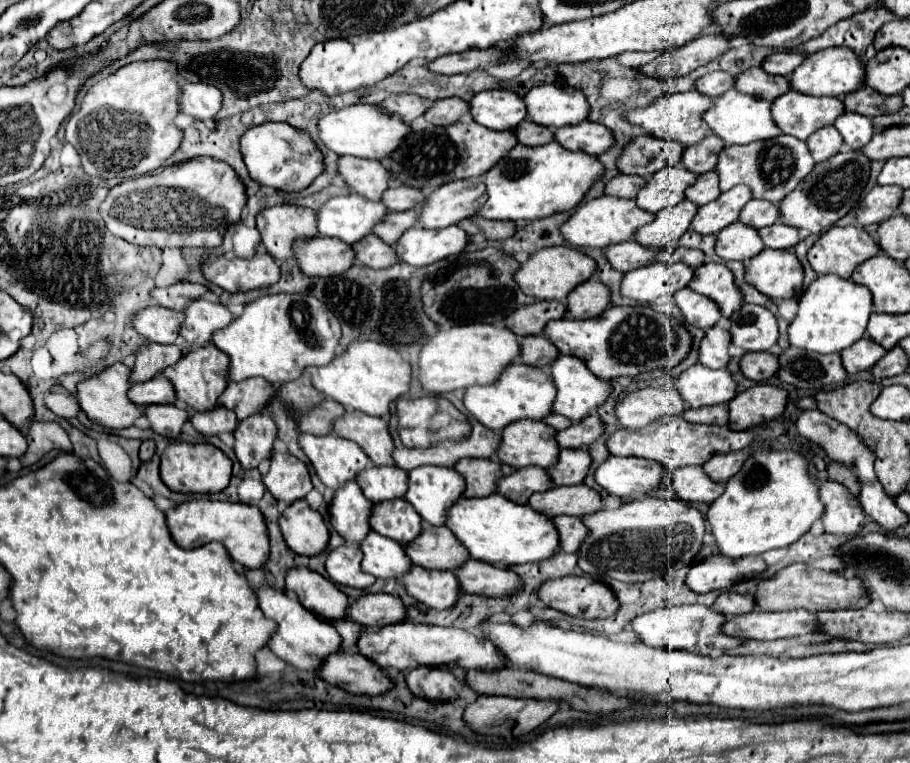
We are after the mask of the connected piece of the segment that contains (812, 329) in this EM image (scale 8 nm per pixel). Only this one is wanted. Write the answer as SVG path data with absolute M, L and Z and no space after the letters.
M835 274L819 276L799 298L797 318L789 326L789 342L795 348L815 350L819 354L833 354L849 348L863 338L869 316L873 312L873 296L867 286Z

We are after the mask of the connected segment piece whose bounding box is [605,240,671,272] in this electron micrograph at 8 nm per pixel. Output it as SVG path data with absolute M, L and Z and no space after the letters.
M629 240L623 244L613 244L605 250L605 256L609 258L609 262L613 264L615 270L621 272L629 272L647 264L657 262L659 252L669 252L671 248L643 248L643 244Z

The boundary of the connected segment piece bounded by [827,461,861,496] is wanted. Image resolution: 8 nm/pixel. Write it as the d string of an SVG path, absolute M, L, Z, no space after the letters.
M830 461L827 466L828 478L830 480L835 480L844 486L853 496L857 496L861 492L861 486L859 486L859 480L853 476L853 472L844 466L840 462Z

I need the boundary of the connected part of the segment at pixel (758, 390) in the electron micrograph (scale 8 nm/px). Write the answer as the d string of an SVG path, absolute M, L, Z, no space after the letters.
M771 384L751 386L729 402L729 426L733 430L749 430L783 416L787 396L787 390Z

